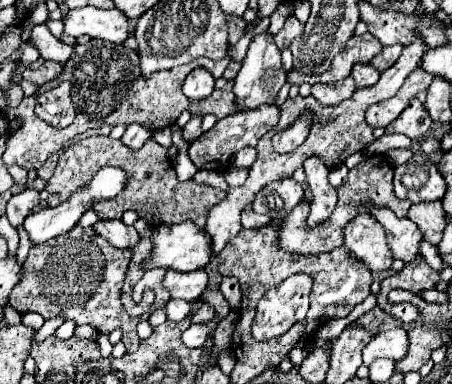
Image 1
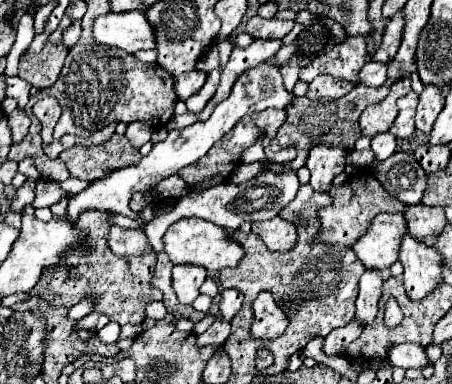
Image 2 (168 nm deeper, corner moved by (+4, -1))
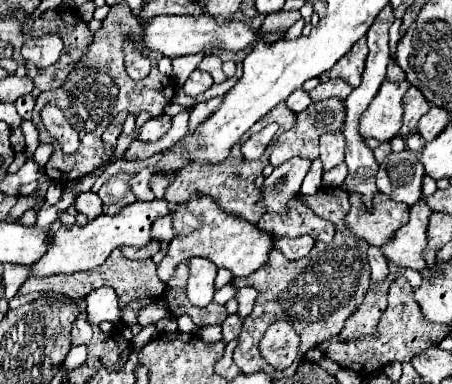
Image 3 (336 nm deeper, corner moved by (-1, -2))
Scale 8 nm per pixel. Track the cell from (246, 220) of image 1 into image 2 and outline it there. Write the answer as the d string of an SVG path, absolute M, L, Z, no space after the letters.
M280 217L256 223L242 223L244 233L256 233L270 249L290 249L296 239L296 227Z

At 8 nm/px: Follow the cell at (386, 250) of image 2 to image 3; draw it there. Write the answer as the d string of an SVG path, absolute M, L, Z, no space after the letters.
M423 200L411 206L411 218L405 228L399 228L399 232L395 232L395 240L383 246L389 262L413 270L423 270L427 266L423 250L427 246L427 224L431 214L433 210Z

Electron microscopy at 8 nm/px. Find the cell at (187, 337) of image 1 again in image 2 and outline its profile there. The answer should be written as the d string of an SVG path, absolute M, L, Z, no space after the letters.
M214 321L202 335L196 335L196 345L222 345L230 335L230 323L226 321Z

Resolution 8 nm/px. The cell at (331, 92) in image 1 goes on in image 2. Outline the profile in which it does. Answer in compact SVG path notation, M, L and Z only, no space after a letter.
M318 75L310 87L308 87L308 93L306 97L308 99L338 99L338 97L344 97L346 93L350 93L354 87L352 81L342 81L342 79L334 79L330 75Z

